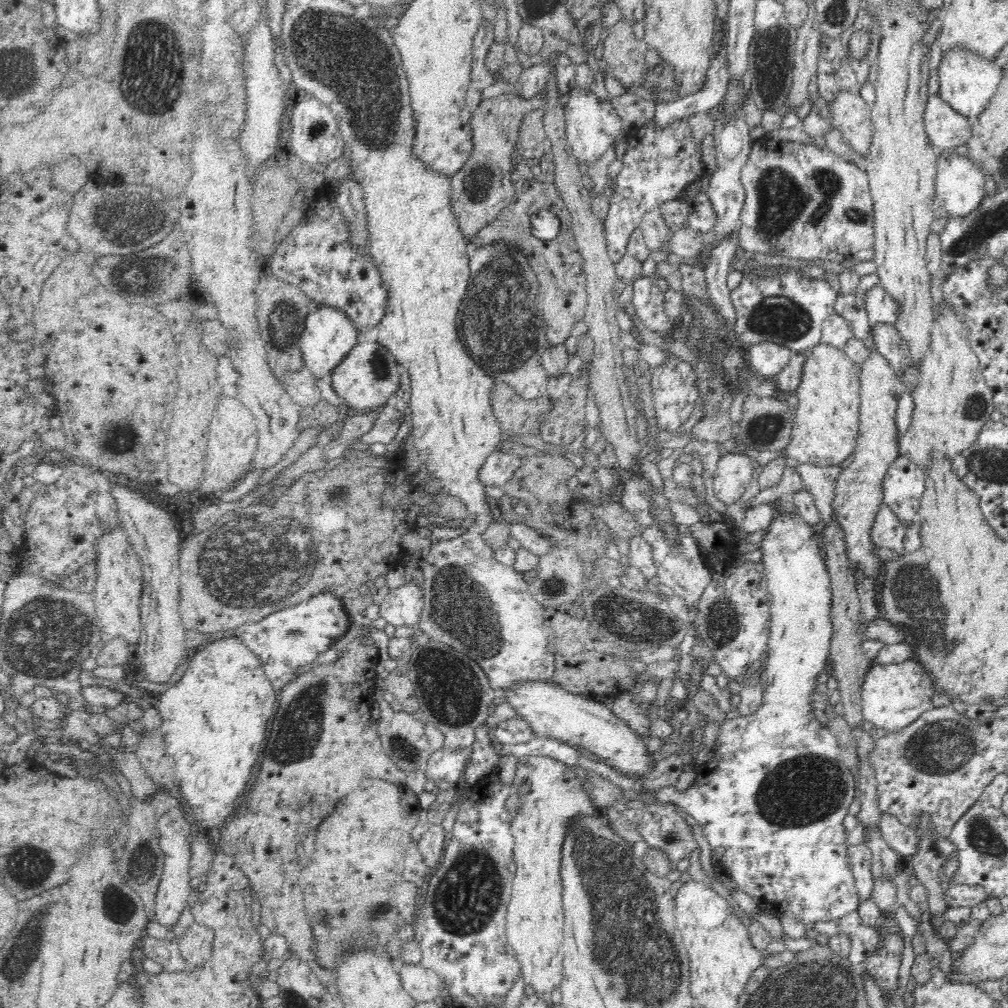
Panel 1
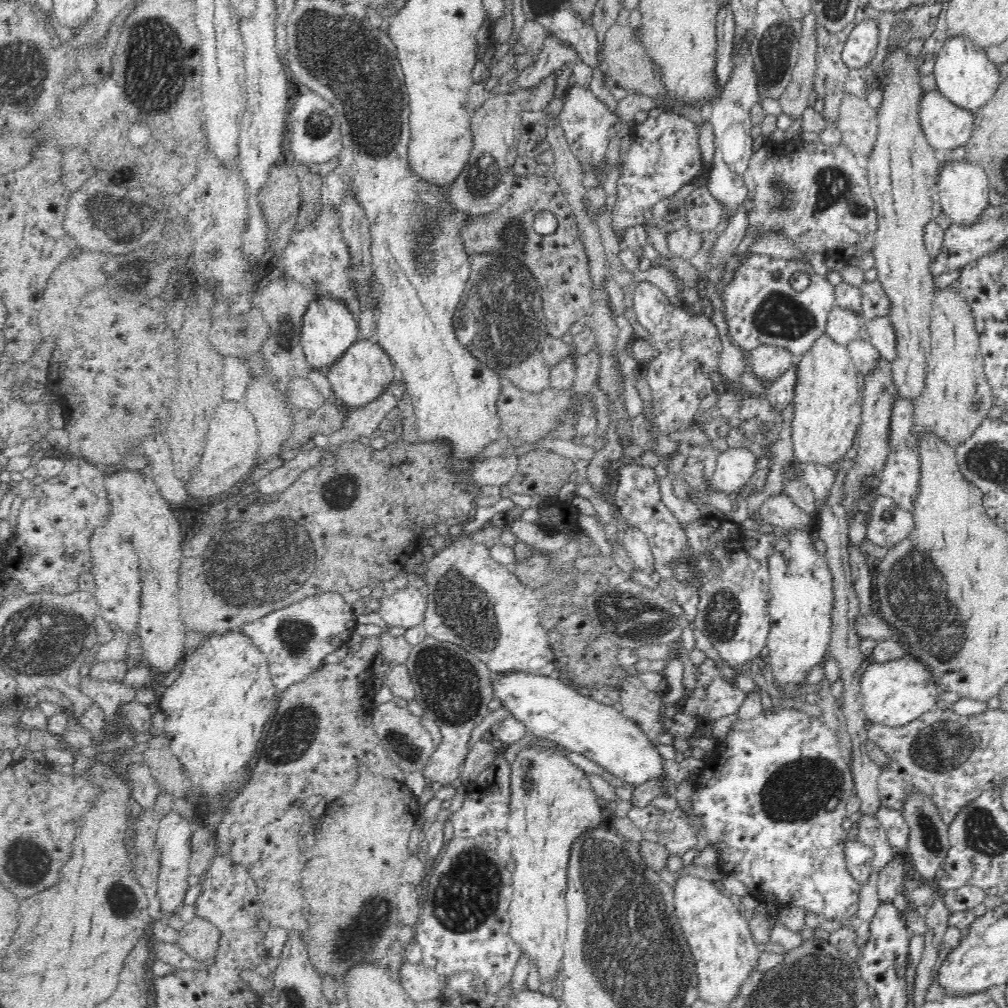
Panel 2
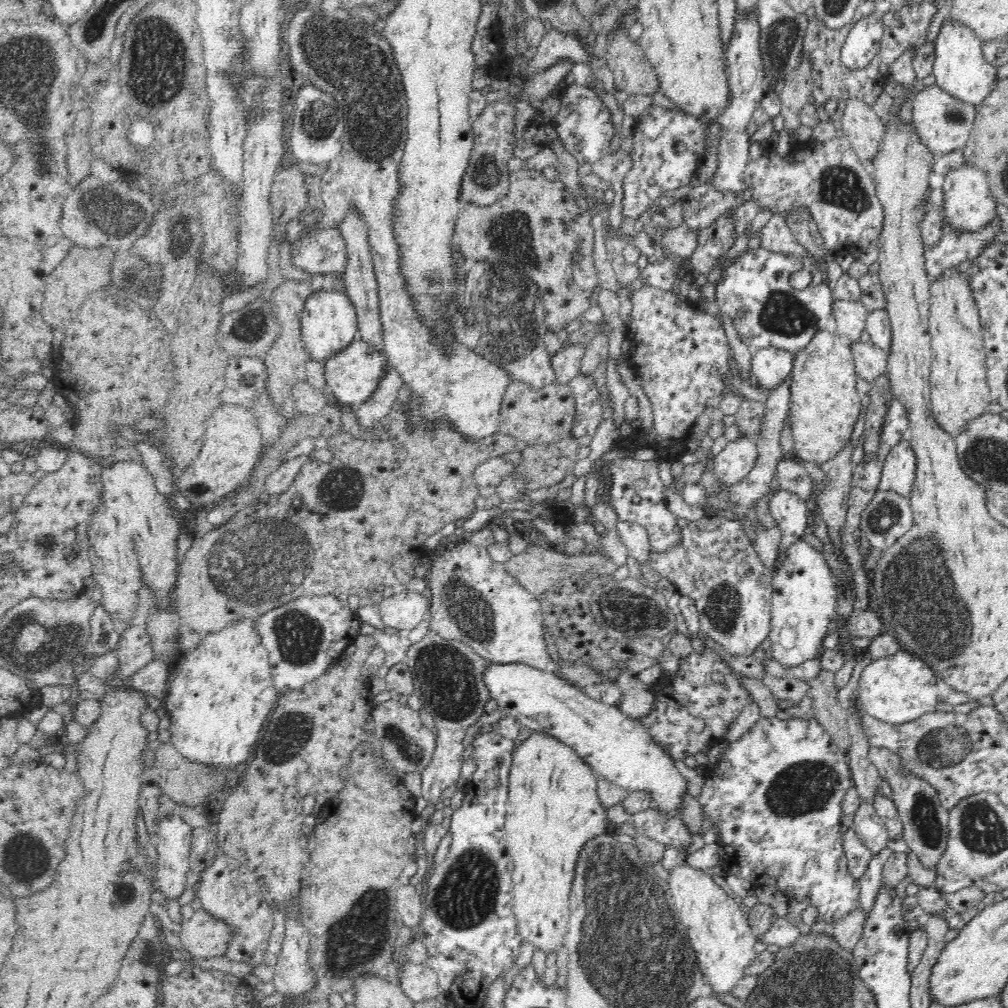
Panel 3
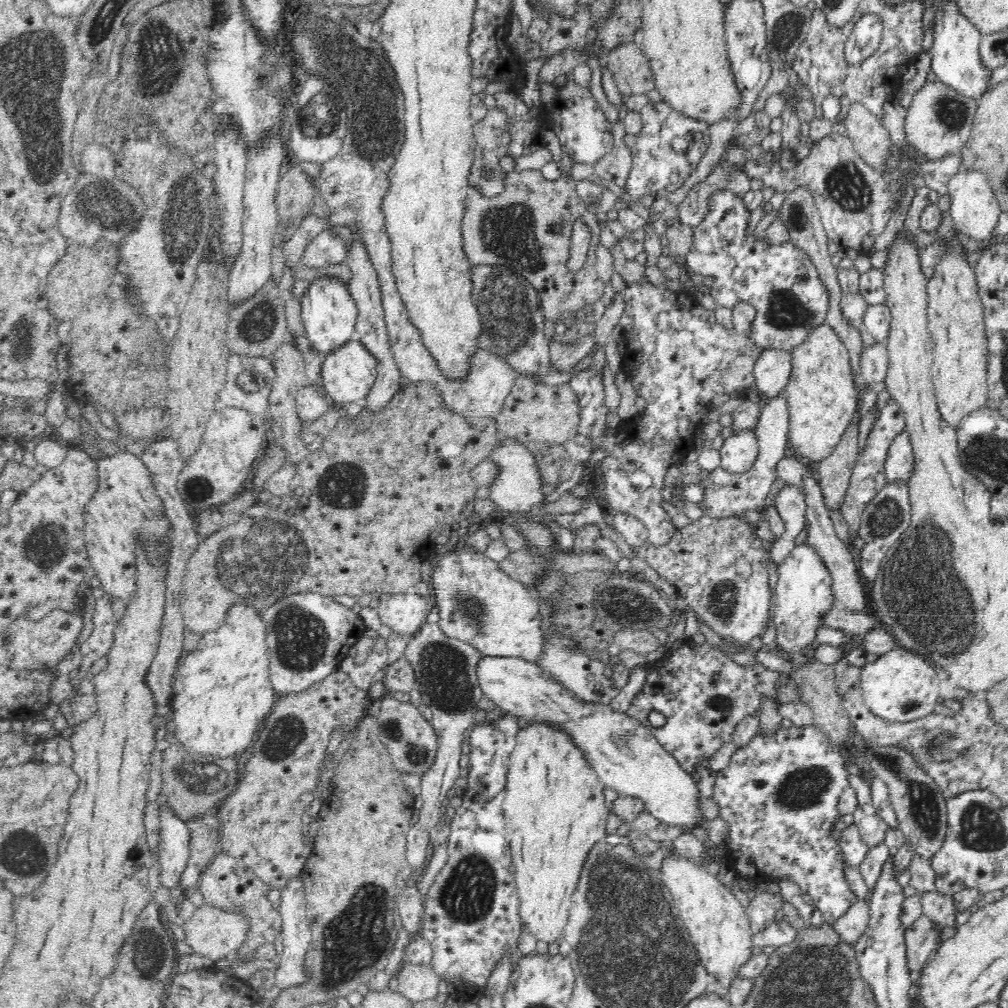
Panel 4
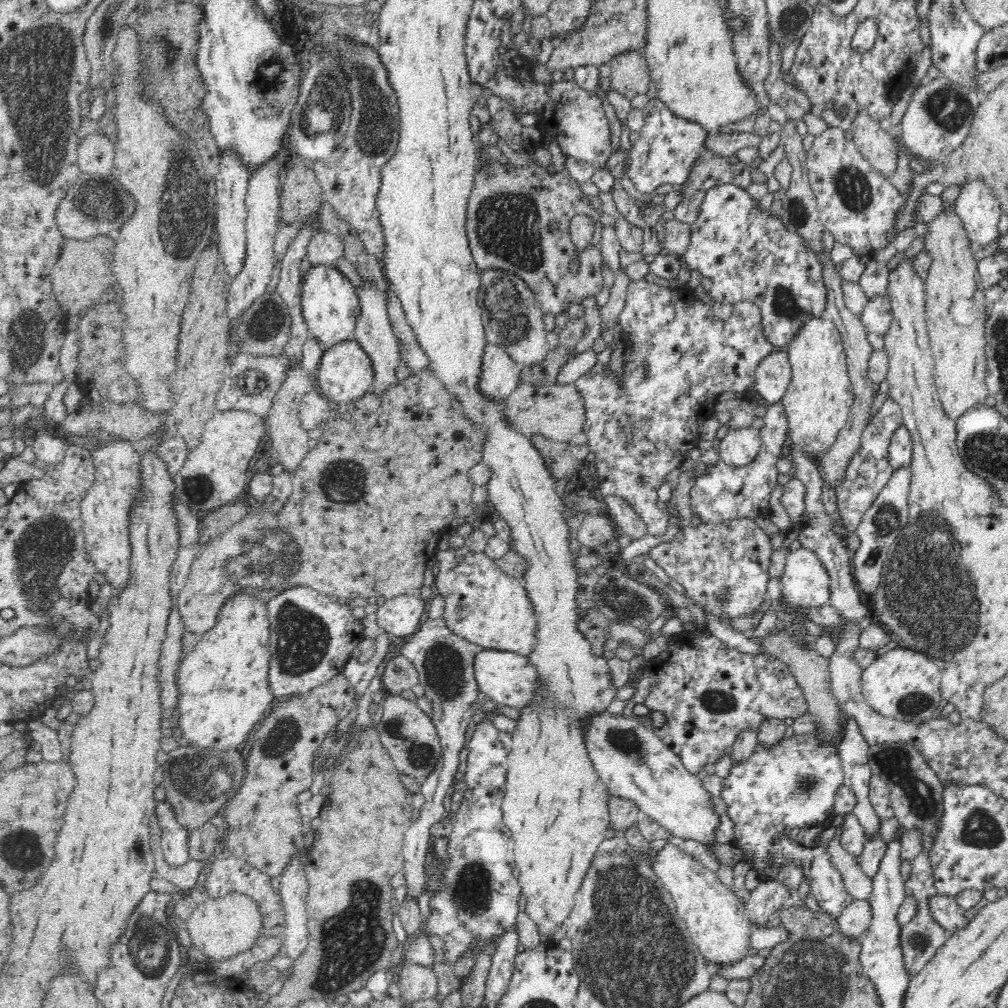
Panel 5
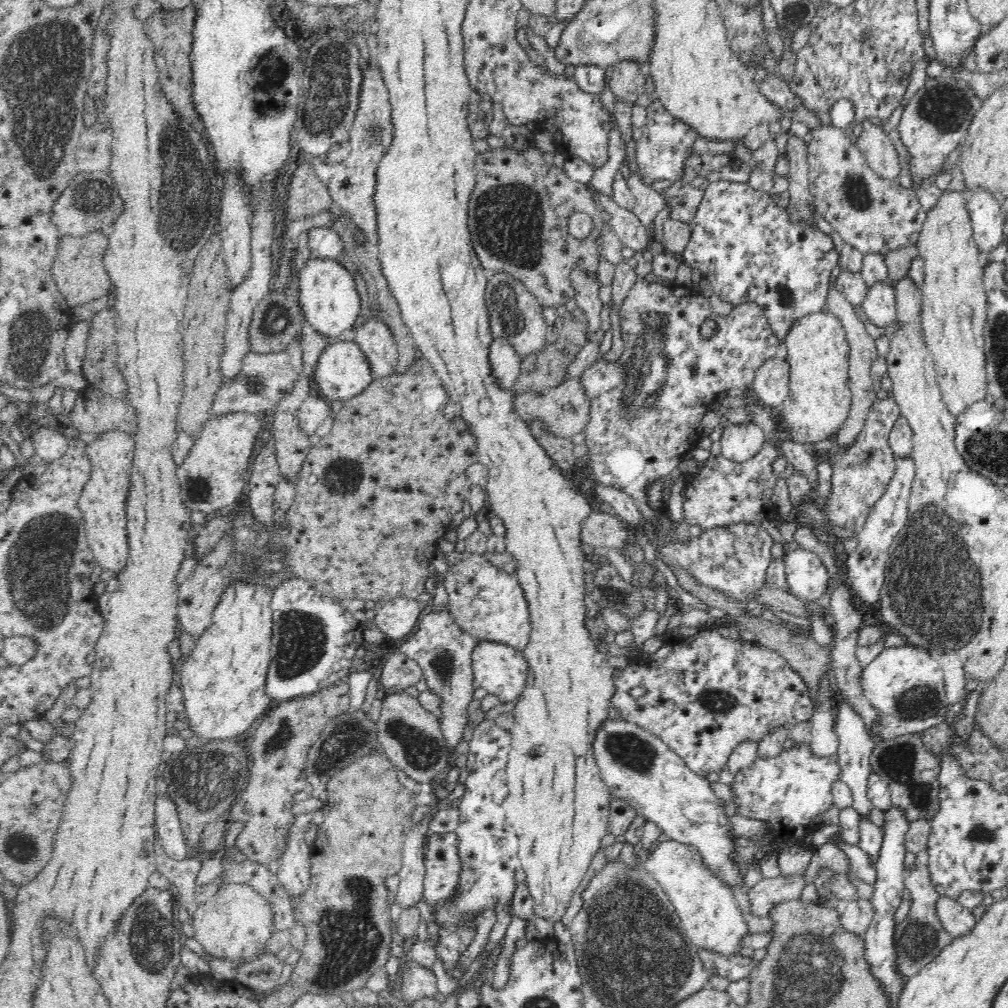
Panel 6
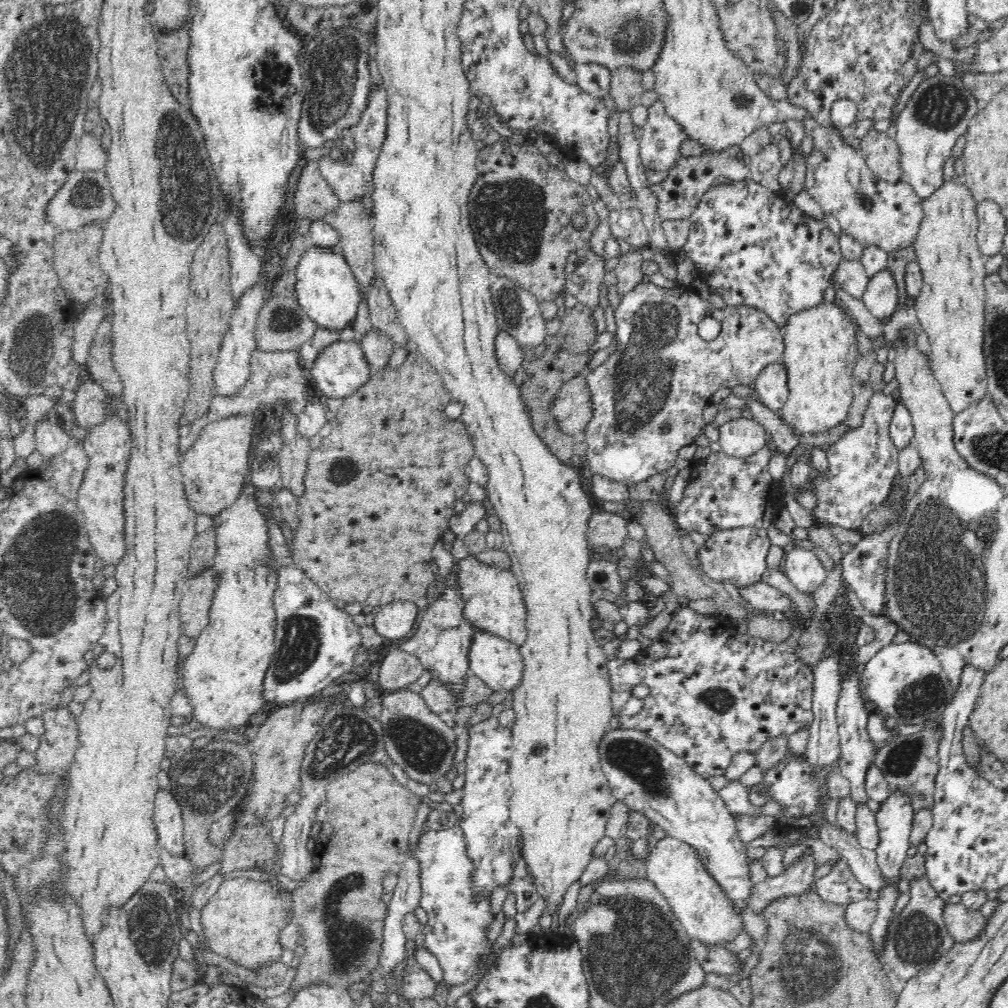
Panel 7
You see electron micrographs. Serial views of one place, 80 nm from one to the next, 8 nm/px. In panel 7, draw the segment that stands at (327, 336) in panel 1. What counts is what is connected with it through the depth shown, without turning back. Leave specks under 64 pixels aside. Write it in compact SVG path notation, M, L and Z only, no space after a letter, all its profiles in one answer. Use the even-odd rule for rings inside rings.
M309 246L296 268L296 290L300 307L318 326L330 331L350 328L357 316L361 290L350 265L339 251Z

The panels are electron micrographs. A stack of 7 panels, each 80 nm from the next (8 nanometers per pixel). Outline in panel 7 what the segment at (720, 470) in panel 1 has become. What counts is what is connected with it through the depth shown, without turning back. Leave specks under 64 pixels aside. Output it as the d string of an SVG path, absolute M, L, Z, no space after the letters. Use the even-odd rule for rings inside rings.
M746 414L719 428L719 444L731 461L738 461L766 447L766 433L758 421Z

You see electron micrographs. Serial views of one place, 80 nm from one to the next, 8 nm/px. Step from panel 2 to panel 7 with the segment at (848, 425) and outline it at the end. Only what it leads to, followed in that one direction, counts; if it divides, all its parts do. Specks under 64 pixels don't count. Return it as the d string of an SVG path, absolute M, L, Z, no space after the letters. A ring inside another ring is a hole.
M829 299L821 303L818 308L794 314L782 329L789 396L777 413L797 436L823 433L842 424L853 401L855 326Z

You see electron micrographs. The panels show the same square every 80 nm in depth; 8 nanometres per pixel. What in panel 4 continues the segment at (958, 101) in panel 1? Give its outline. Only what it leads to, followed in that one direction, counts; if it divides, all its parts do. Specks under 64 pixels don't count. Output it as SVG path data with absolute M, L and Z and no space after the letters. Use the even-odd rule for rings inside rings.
M945 1L936 13L934 43L931 48L931 71L944 85L968 96L978 102L979 98L990 88L991 69L984 67L979 46L982 35L980 31L960 11L956 2Z

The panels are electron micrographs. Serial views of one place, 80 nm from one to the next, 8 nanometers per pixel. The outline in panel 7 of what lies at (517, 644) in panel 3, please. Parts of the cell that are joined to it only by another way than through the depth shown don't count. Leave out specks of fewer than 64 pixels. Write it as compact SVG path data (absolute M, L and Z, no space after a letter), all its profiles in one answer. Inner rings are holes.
M472 555L458 560L456 565L458 572L454 572L454 587L458 587L458 595L462 599L462 615L466 623L470 623L475 631L484 631L521 647L527 637L527 610L514 573L507 567L490 567Z

